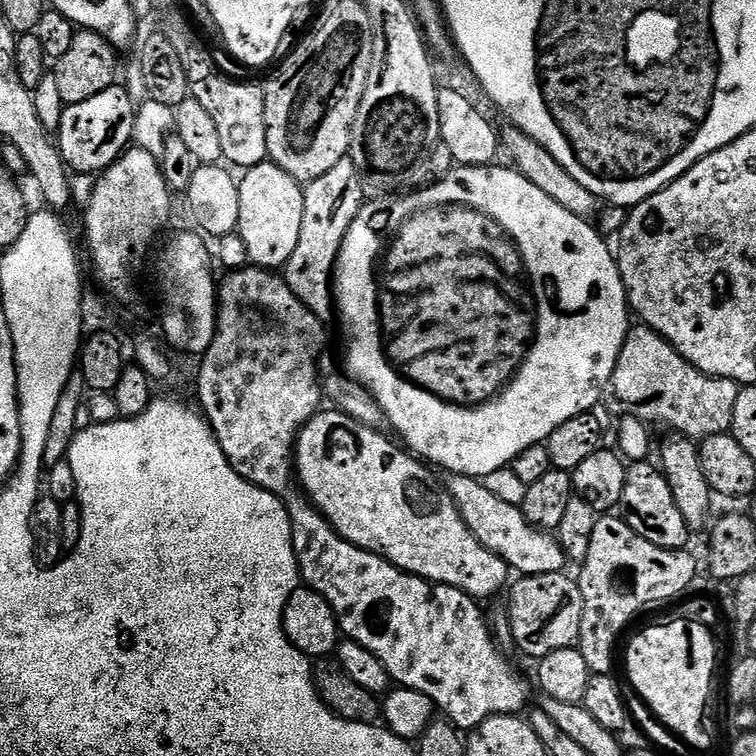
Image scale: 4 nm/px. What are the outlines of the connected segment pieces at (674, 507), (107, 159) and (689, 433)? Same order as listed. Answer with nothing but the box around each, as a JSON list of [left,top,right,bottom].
[[618,460,690,549],[58,86,137,174],[602,326,740,440]]

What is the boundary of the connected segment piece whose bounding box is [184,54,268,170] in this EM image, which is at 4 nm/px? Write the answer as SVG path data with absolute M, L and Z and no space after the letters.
M204 54L185 57L189 97L201 103L218 126L222 154L233 169L247 170L268 160L264 122L264 89L257 84L239 84L228 76L219 76L210 57Z

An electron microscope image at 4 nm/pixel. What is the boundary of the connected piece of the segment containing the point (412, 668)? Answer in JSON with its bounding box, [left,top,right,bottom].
[196,266,528,729]

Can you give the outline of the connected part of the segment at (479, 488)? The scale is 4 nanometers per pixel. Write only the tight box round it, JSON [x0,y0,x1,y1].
[446,476,566,576]

